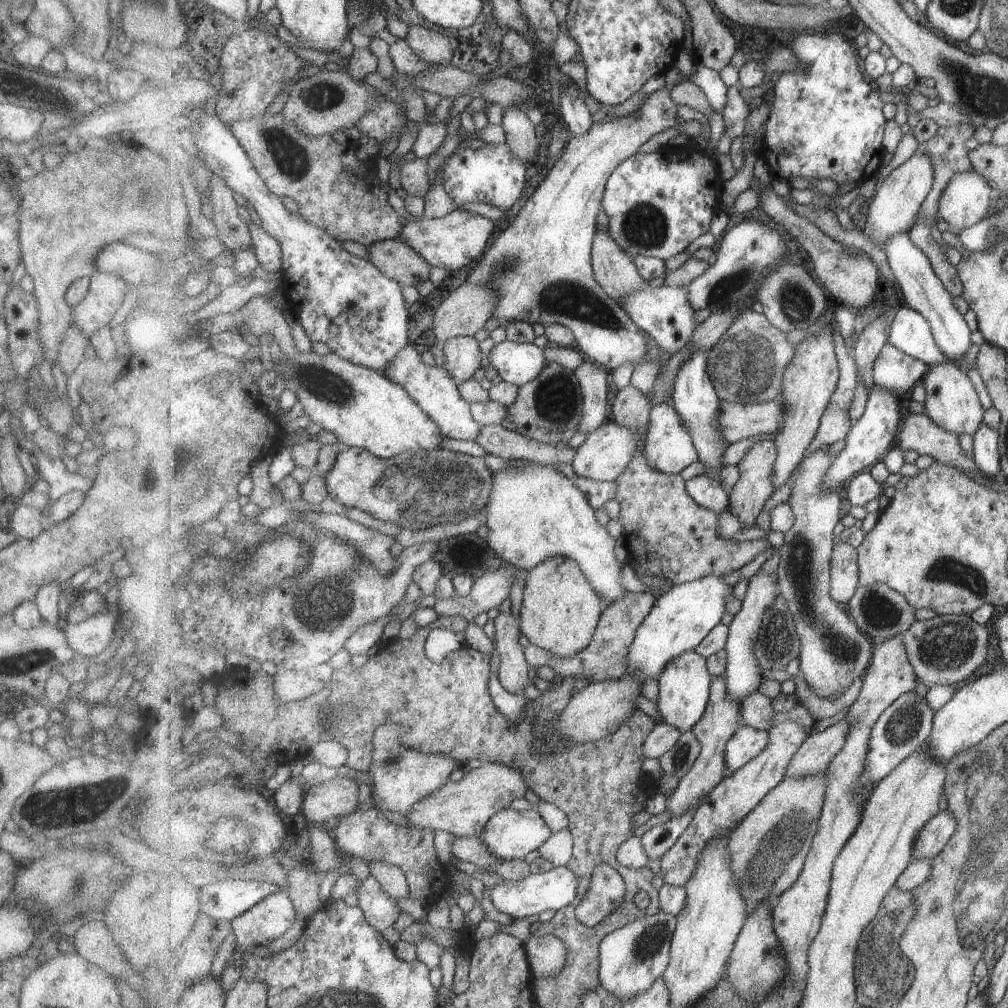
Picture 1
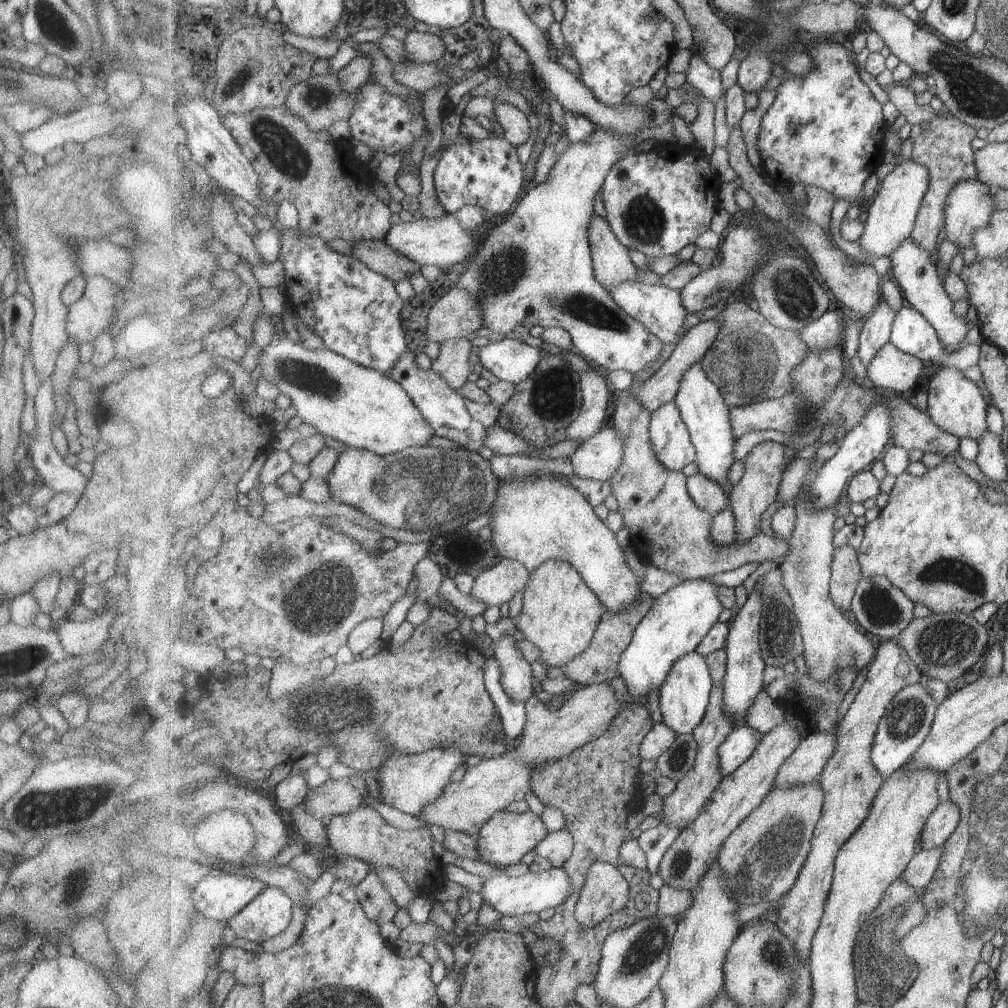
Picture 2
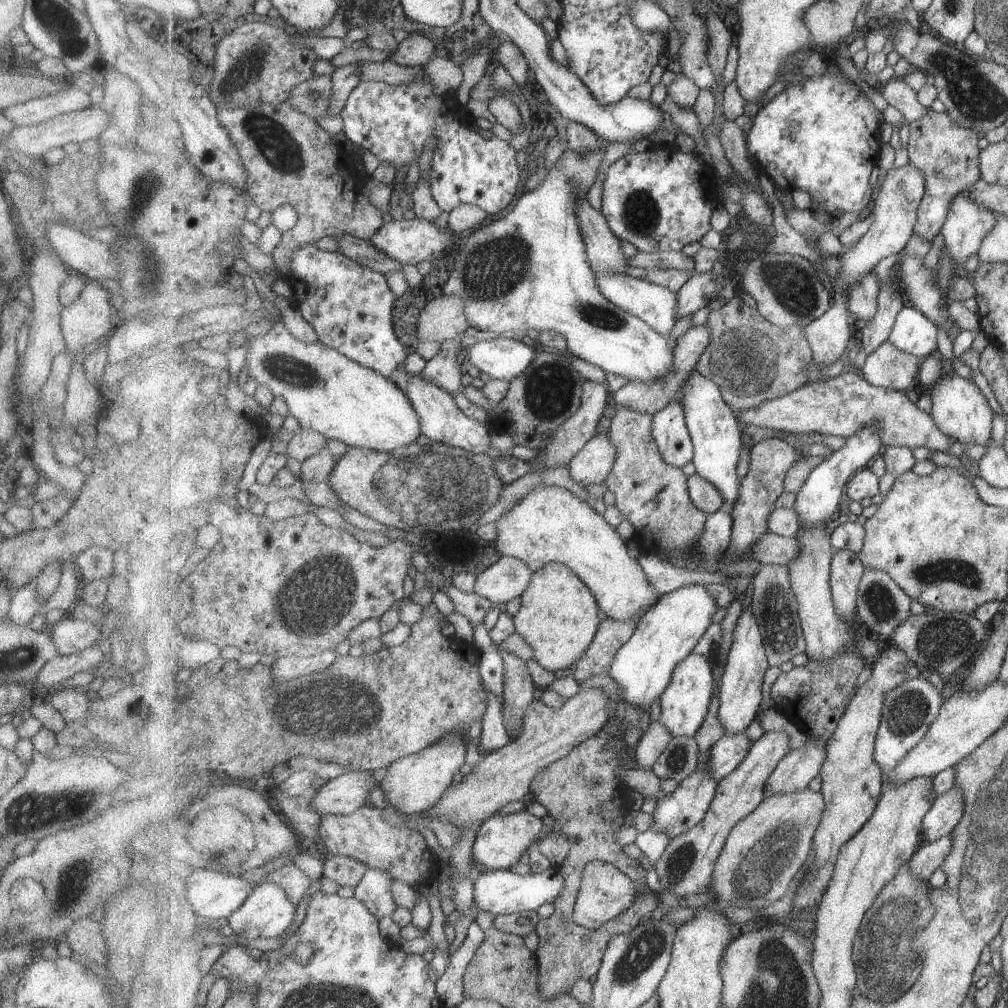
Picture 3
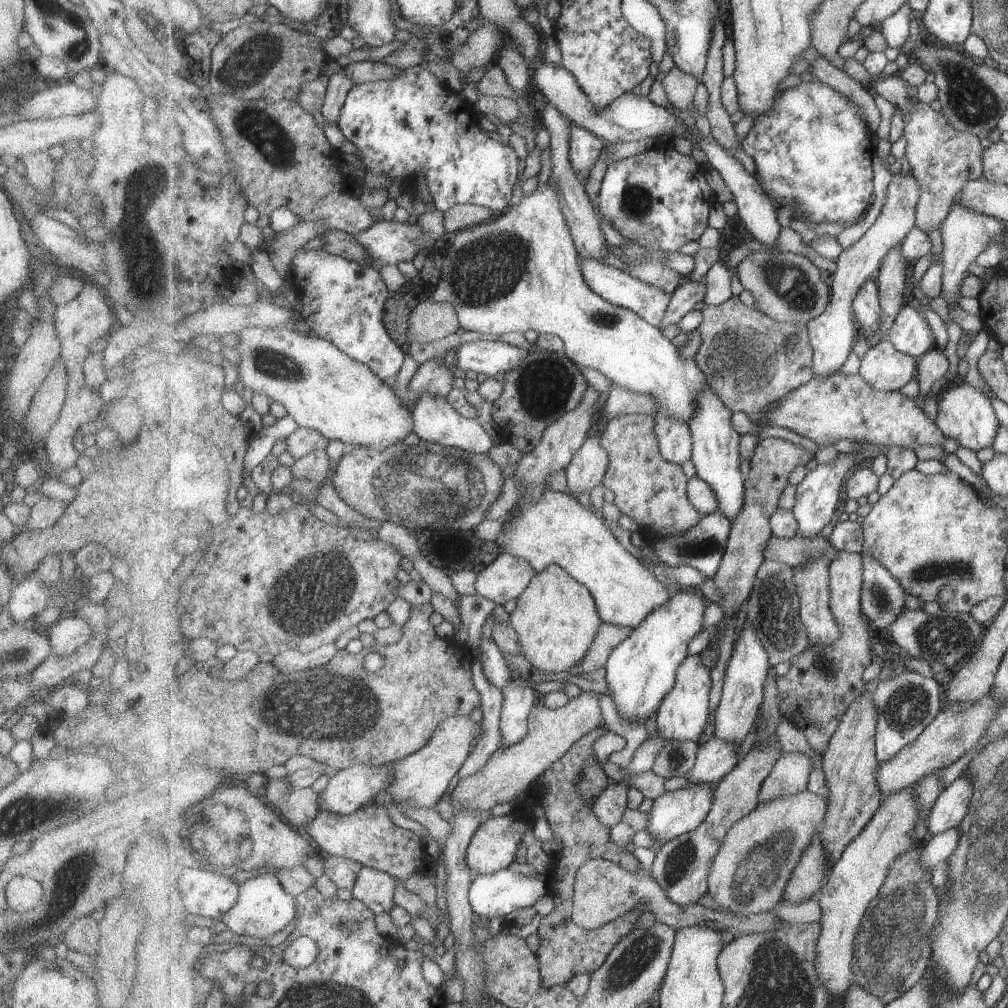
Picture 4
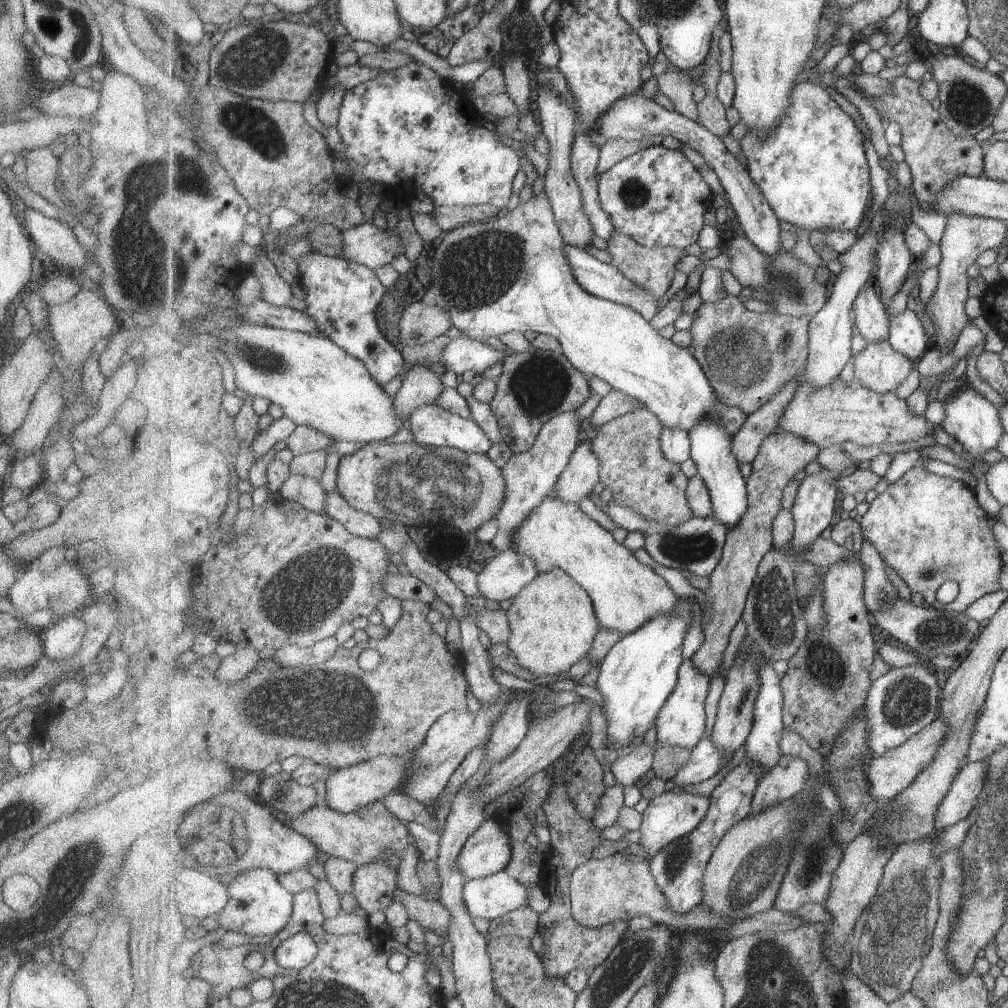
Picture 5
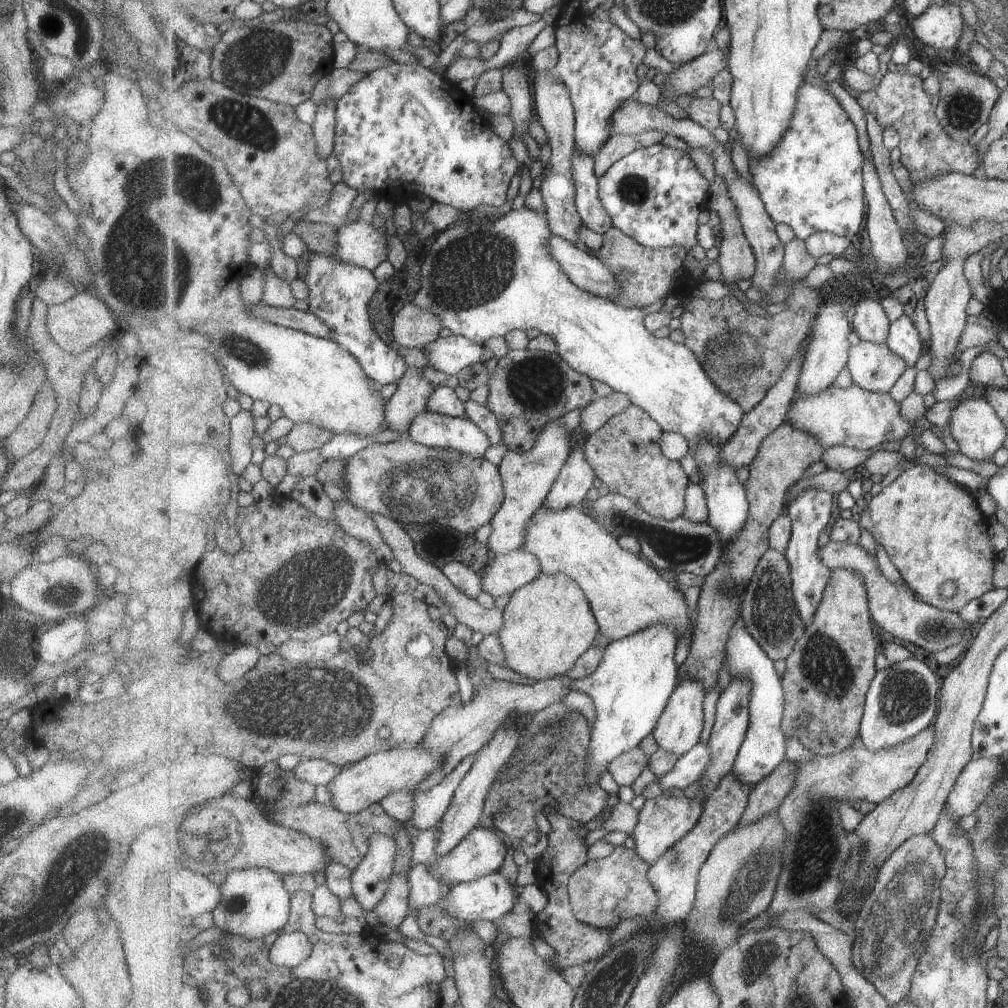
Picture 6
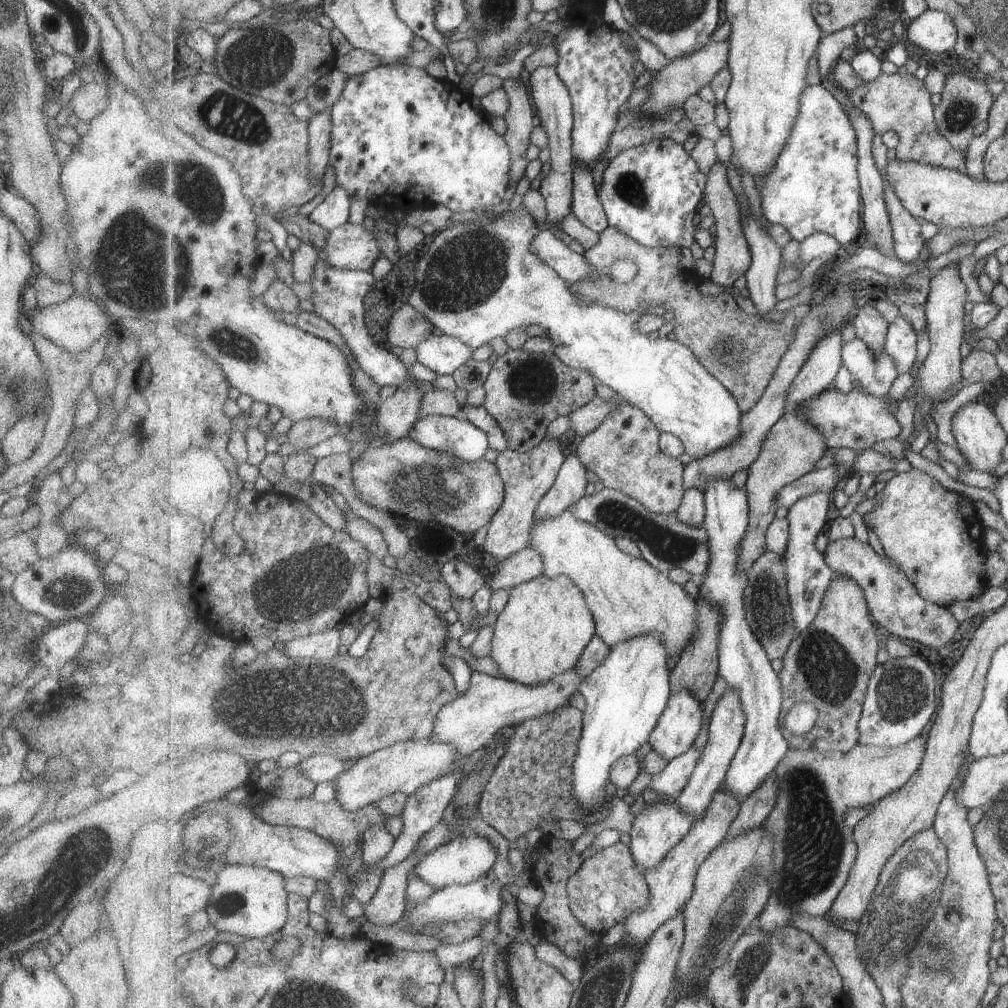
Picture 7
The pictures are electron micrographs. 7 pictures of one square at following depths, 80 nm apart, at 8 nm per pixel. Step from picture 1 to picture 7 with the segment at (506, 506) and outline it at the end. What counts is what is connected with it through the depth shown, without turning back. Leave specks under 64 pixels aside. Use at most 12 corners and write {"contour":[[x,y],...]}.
{"contour":[[537,519],[529,547],[577,583],[610,647],[659,633],[680,656],[697,598],[579,519]]}

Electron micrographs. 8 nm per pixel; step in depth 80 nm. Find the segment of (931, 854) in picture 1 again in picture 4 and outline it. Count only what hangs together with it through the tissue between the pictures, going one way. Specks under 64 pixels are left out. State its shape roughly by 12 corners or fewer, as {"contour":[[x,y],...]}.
{"contour":[[967,774],[948,786],[926,816],[932,836],[957,829],[974,788]]}

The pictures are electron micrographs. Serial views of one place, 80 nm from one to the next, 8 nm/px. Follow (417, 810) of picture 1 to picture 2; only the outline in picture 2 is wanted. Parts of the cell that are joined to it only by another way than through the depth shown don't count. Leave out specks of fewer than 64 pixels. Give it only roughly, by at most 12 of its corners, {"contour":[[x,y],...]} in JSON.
{"contour":[[611,684],[560,709],[531,697],[522,743],[468,767],[417,816],[477,838],[532,790],[535,766],[600,739]]}

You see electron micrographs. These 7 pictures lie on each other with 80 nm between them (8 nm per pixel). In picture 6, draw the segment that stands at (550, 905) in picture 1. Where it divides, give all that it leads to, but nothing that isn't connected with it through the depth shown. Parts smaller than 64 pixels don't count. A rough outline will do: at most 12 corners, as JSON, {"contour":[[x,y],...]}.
{"contour":[[503,872],[455,884],[439,901],[465,923],[495,923],[521,901]]}

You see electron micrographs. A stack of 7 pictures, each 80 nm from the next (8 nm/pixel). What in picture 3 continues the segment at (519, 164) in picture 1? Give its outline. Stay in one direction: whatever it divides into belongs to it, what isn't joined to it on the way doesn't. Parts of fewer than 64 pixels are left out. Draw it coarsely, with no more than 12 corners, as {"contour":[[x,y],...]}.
{"contour":[[431,77],[363,81],[340,114],[401,174],[431,138],[431,194],[491,216],[519,196],[517,150],[477,134]]}

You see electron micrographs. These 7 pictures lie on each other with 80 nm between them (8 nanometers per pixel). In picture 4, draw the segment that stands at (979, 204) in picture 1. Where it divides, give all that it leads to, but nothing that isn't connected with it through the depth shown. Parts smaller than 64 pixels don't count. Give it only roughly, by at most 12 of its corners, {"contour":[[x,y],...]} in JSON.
{"contour":[[955,203],[940,226],[942,292],[957,305],[965,272],[1003,221]]}

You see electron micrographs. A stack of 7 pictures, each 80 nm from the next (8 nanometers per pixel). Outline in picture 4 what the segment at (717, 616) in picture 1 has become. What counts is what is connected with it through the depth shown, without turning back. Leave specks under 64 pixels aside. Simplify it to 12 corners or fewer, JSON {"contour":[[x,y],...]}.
{"contour":[[677,591],[605,666],[621,718],[644,724],[674,689],[709,601]]}

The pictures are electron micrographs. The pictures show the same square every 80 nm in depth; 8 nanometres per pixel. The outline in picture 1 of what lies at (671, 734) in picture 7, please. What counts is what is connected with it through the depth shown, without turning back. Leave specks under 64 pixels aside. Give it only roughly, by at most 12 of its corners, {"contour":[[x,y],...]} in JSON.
{"contour":[[687,651],[658,678],[662,720],[691,731],[710,704],[714,677]]}

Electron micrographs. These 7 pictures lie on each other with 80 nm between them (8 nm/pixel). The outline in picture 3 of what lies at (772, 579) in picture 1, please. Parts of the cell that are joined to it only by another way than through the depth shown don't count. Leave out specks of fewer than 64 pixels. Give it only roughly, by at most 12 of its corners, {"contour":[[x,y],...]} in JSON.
{"contour":[[752,606],[734,630],[718,685],[727,734],[763,702],[770,662]]}

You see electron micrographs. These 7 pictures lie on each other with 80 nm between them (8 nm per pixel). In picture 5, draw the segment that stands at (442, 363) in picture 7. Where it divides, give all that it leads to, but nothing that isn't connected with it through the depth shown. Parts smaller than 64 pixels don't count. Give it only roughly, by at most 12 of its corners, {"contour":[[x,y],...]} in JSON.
{"contour":[[459,336],[446,346],[442,363],[457,376],[483,374],[503,364],[504,352]]}

